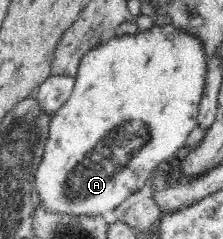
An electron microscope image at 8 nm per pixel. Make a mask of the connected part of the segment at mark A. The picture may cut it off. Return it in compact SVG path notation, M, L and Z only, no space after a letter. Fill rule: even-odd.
M171 24L162 27L154 25L146 33L138 32L137 35L114 38L108 41L107 44L96 47L96 49L86 53L80 60L77 74L74 77L74 87L70 91L68 99L50 115L50 121L48 121L48 135L44 139L42 157L40 157L40 163L34 169L34 193L38 195L40 209L46 211L46 214L68 216L72 220L95 217L108 218L111 217L112 211L118 208L133 193L148 189L156 169L174 160L185 147L188 135L198 124L197 115L200 97L202 97L204 73L206 73L205 62L204 52L202 52L198 41L172 28Z

